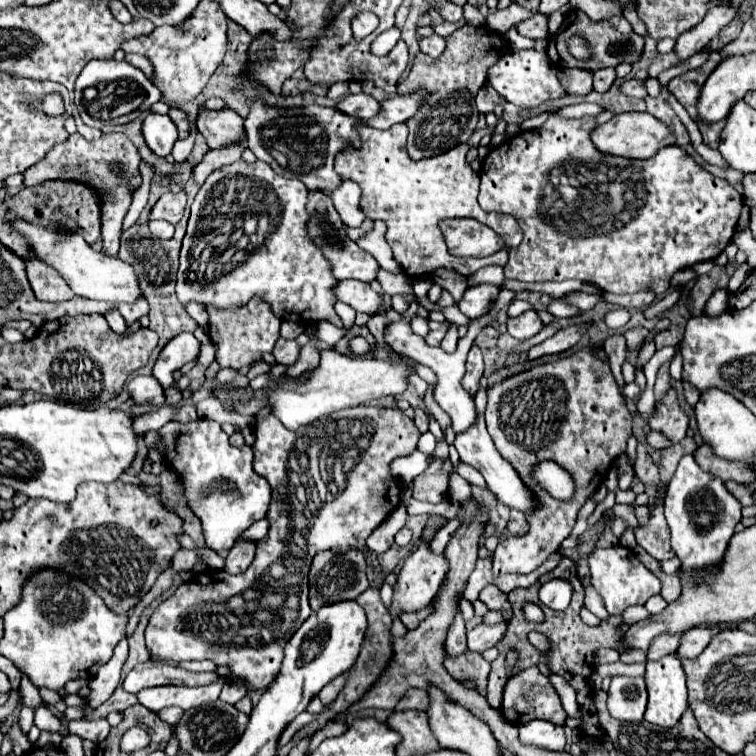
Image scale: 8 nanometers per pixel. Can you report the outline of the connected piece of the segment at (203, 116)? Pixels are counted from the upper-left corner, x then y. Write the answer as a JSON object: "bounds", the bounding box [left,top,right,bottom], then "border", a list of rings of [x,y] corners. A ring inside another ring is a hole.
{"bounds":[197,110,243,148],"border":[[[203,110],[197,116],[197,128],[207,138],[209,148],[221,148],[243,140],[243,118],[233,110]]]}

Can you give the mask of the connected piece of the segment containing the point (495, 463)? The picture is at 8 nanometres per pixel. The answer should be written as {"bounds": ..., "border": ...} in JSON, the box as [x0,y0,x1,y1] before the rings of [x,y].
{"bounds":[455,388,535,512],"border":[[[481,388],[477,392],[477,396],[475,396],[475,408],[477,408],[477,414],[479,414],[477,422],[471,424],[463,434],[455,436],[455,448],[457,448],[459,456],[461,456],[461,462],[465,462],[465,464],[473,466],[475,470],[479,470],[483,474],[489,490],[493,494],[497,494],[503,504],[507,504],[509,508],[517,508],[521,512],[533,510],[535,508],[535,498],[531,496],[527,486],[521,482],[519,474],[515,474],[513,466],[509,466],[507,460],[503,460],[503,456],[495,448],[495,444],[493,444],[493,440],[491,440],[491,436],[489,436],[489,432],[485,428],[485,404],[487,404],[487,388]]]}

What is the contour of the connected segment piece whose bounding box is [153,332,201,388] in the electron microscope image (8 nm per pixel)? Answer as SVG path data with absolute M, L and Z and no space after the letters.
M183 332L179 336L175 336L161 350L161 354L153 366L153 376L161 382L163 388L171 386L173 372L179 370L183 364L187 364L189 360L193 360L199 350L201 350L201 342L191 332Z

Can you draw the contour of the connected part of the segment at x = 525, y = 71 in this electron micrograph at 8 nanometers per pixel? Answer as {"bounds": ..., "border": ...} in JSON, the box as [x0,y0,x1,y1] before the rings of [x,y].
{"bounds":[487,50,565,108],"border":[[[517,50],[505,54],[495,66],[491,66],[487,82],[511,104],[519,108],[535,108],[547,100],[555,100],[565,96],[565,88],[557,80],[557,68],[549,60],[545,52],[537,50]]]}

